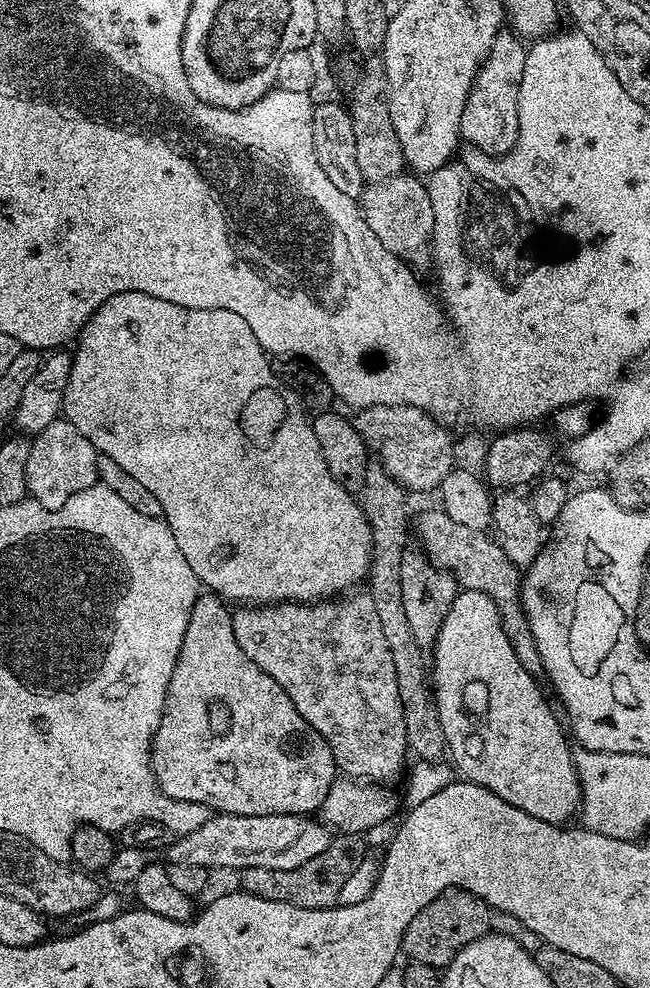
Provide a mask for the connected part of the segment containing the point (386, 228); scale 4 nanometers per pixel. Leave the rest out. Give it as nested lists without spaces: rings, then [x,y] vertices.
[[[412,174],[391,176],[377,184],[368,184],[358,197],[360,213],[366,226],[374,230],[378,242],[390,250],[399,260],[413,269],[429,267],[433,252],[434,210],[427,186],[417,184]]]

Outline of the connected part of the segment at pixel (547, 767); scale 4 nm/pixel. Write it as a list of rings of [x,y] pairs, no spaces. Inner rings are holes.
[[[478,590],[457,591],[452,609],[440,627],[434,655],[436,665],[433,663],[430,668],[434,699],[444,731],[446,752],[455,771],[459,775],[461,772],[465,781],[498,794],[498,798],[510,802],[510,806],[518,806],[518,810],[526,810],[526,814],[542,822],[567,825],[568,819],[571,816],[573,819],[580,811],[580,779],[576,763],[572,761],[573,749],[568,748],[569,737],[562,727],[561,717],[552,713],[540,689],[541,681],[529,674],[518,654],[514,654],[500,611],[486,594]]]

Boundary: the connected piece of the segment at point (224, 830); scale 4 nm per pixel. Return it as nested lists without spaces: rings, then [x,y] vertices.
[[[212,814],[207,822],[192,830],[190,834],[175,837],[167,845],[167,863],[182,867],[202,867],[207,870],[214,868],[236,868],[243,870],[254,866],[266,866],[270,870],[294,870],[294,866],[302,866],[302,862],[310,862],[322,850],[326,850],[330,832],[319,819],[308,816],[230,816]]]

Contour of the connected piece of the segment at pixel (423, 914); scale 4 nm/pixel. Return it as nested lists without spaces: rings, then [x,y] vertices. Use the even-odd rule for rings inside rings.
[[[449,888],[430,906],[426,906],[418,914],[414,914],[414,922],[406,926],[406,934],[402,945],[403,955],[413,964],[425,964],[437,970],[443,970],[470,942],[489,935],[493,909],[485,900],[461,888]]]

